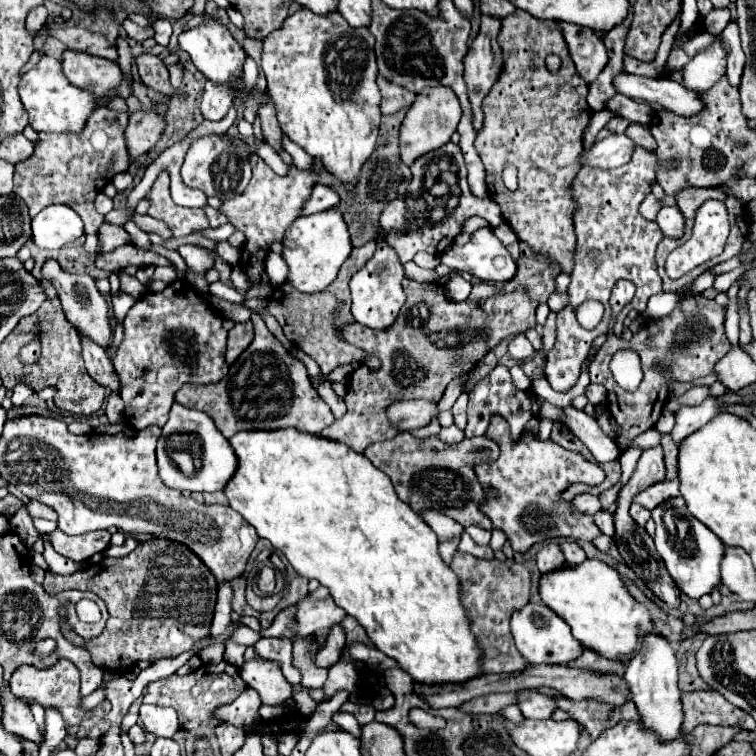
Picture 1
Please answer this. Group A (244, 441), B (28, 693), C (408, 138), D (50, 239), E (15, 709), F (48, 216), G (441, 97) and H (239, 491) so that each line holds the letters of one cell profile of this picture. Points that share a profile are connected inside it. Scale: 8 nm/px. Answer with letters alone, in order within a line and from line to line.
A H
B
C G
D F
E

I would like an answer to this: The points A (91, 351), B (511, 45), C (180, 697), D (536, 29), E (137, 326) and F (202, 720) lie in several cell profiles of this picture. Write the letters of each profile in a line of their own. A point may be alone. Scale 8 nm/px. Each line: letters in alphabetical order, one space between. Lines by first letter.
A
B D
C F
E

